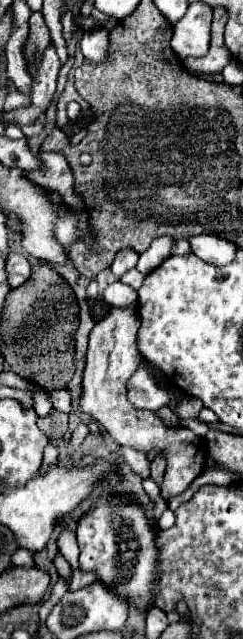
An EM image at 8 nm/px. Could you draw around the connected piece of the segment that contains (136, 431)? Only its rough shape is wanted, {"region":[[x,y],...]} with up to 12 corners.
{"region":[[135,307],[91,329],[81,409],[119,443],[165,451],[167,501],[205,469],[207,445],[135,409]]}

